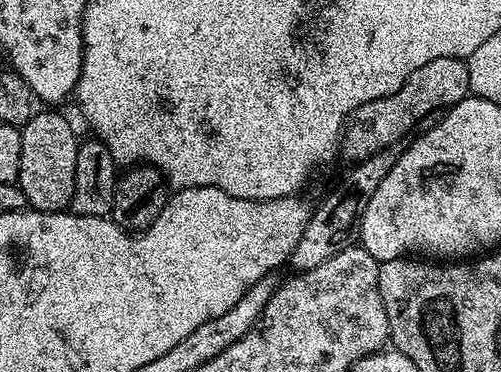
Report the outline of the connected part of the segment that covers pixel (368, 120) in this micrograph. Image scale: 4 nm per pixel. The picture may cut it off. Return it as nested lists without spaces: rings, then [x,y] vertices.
[[[461,59],[430,60],[430,64],[422,64],[422,68],[410,72],[406,84],[402,84],[398,92],[370,100],[354,111],[342,135],[343,157],[351,160],[369,158],[374,156],[374,152],[382,152],[382,148],[390,148],[395,142],[404,142],[419,127],[422,116],[430,116],[430,112],[435,110],[443,112],[469,97],[469,94],[468,67]]]

